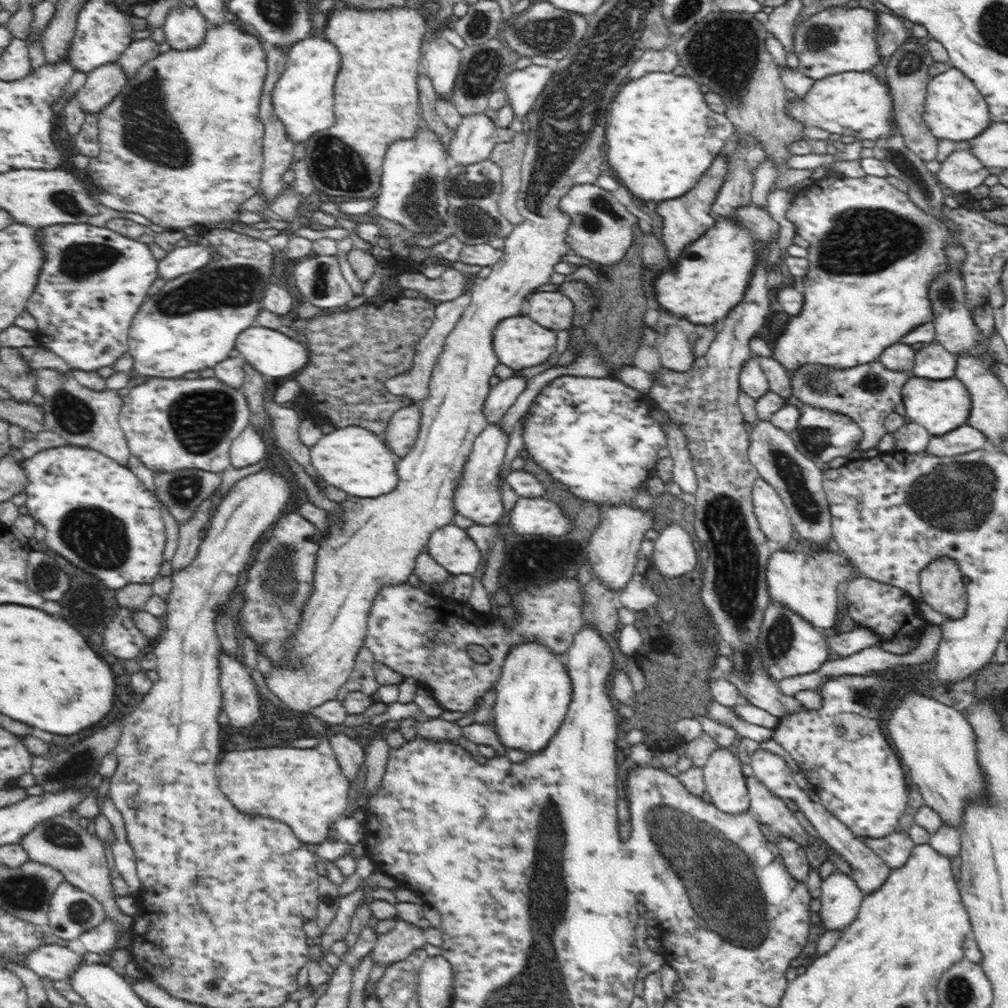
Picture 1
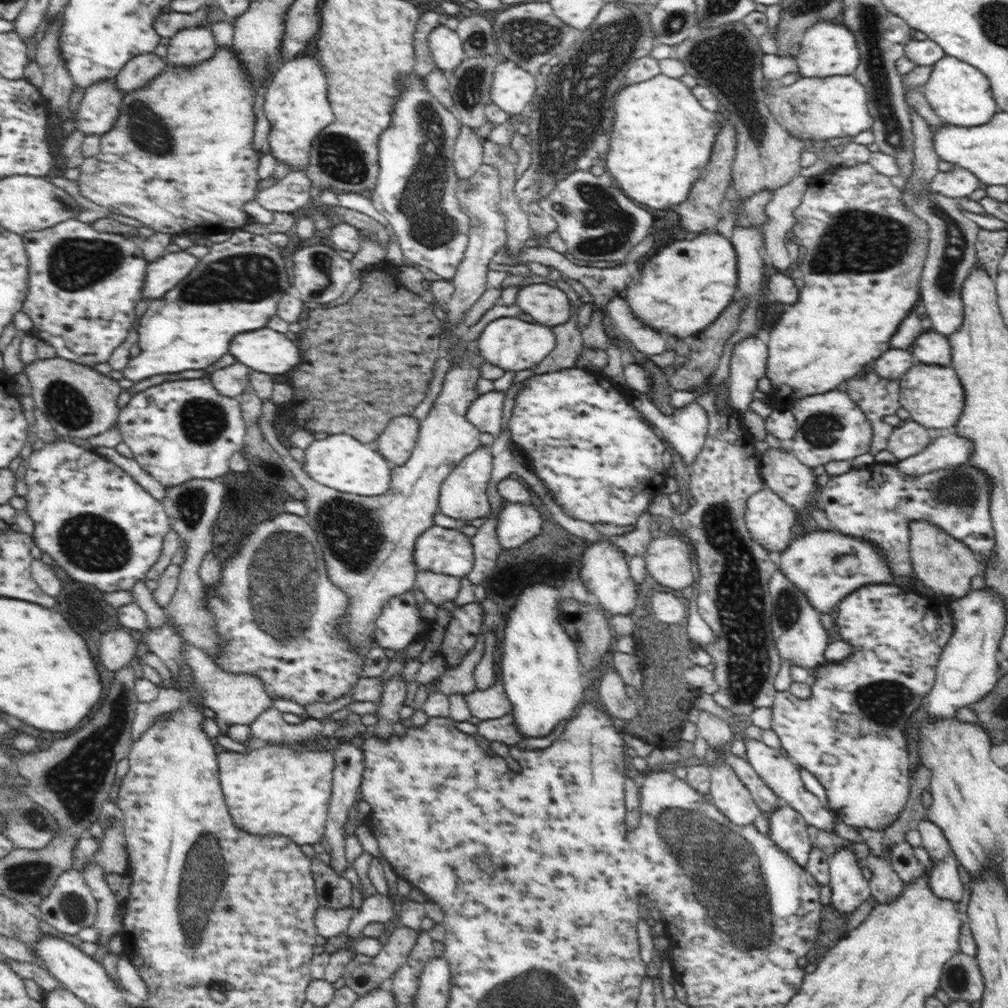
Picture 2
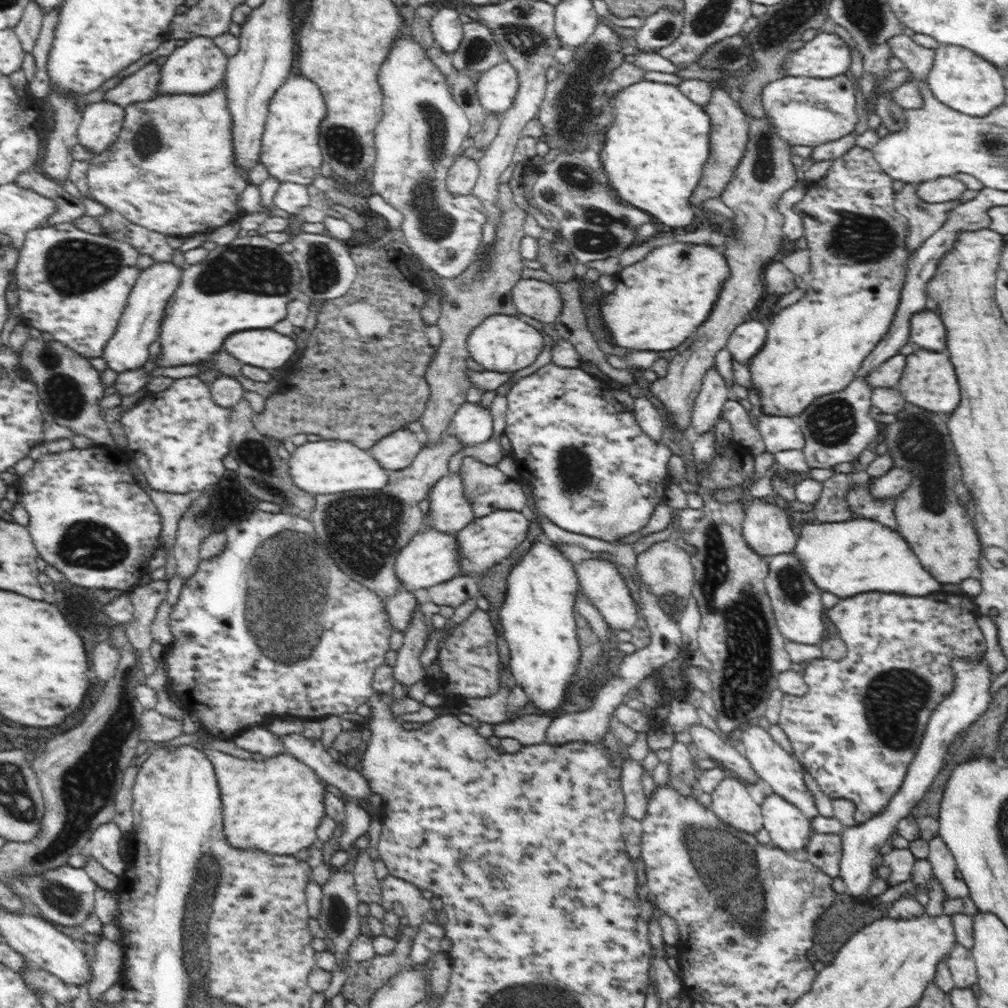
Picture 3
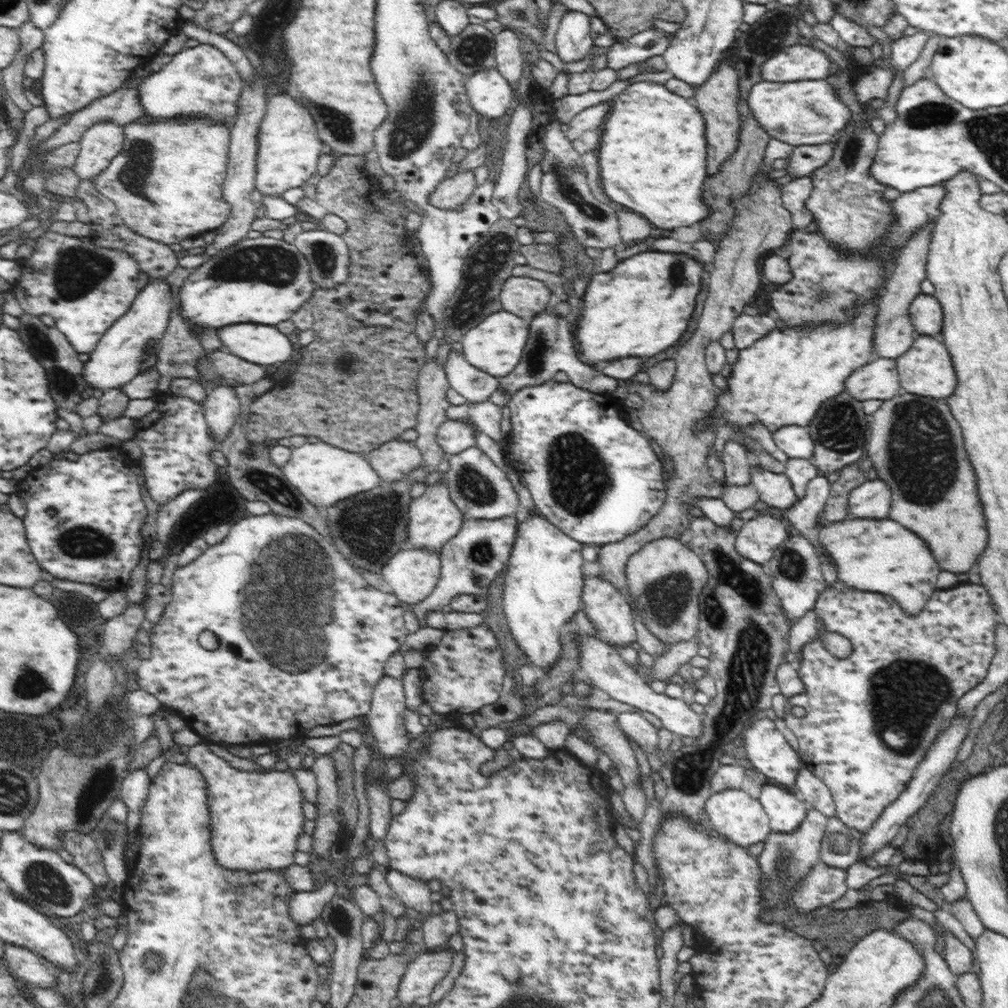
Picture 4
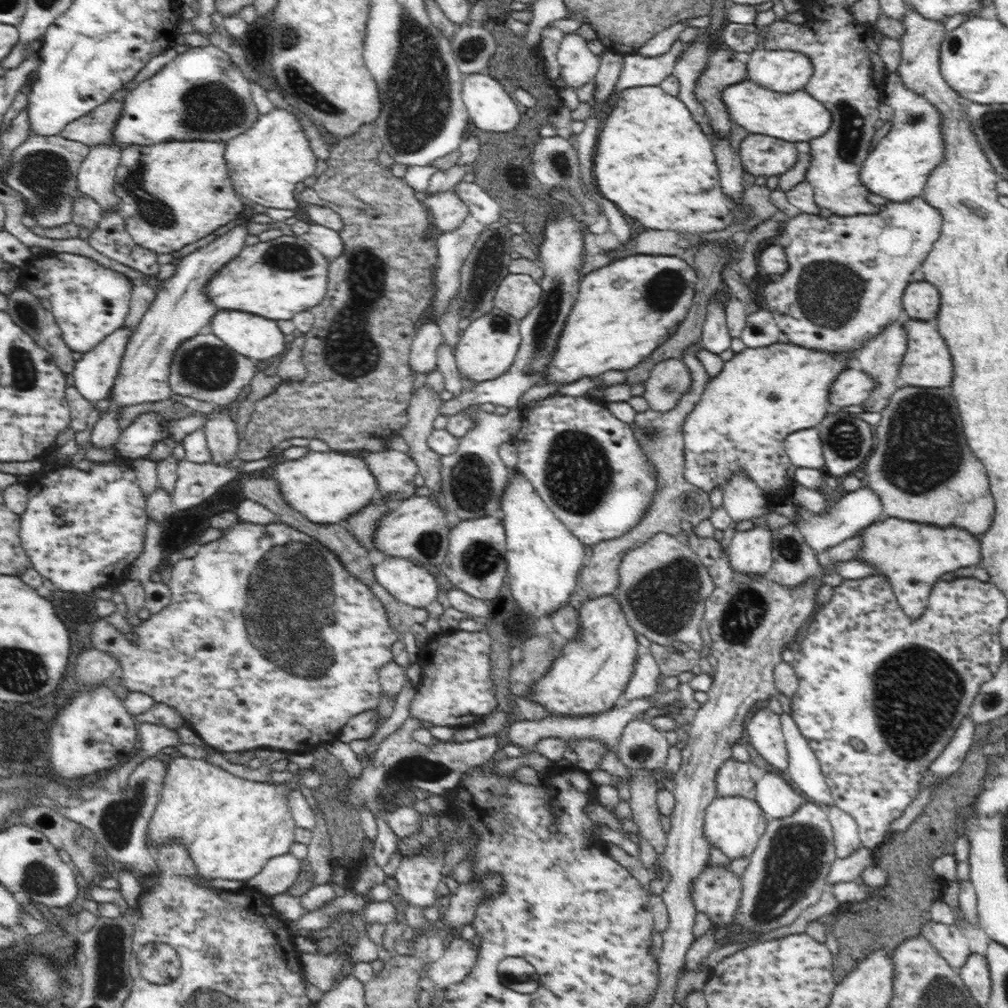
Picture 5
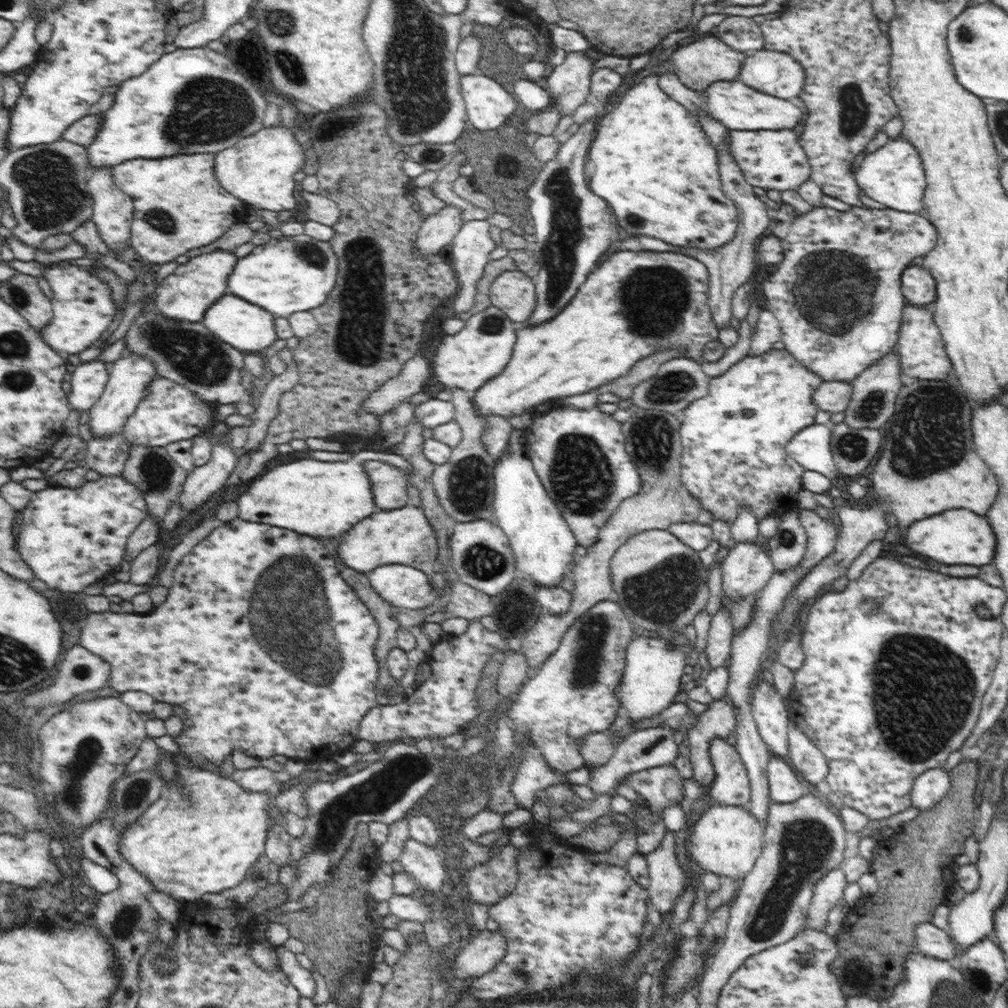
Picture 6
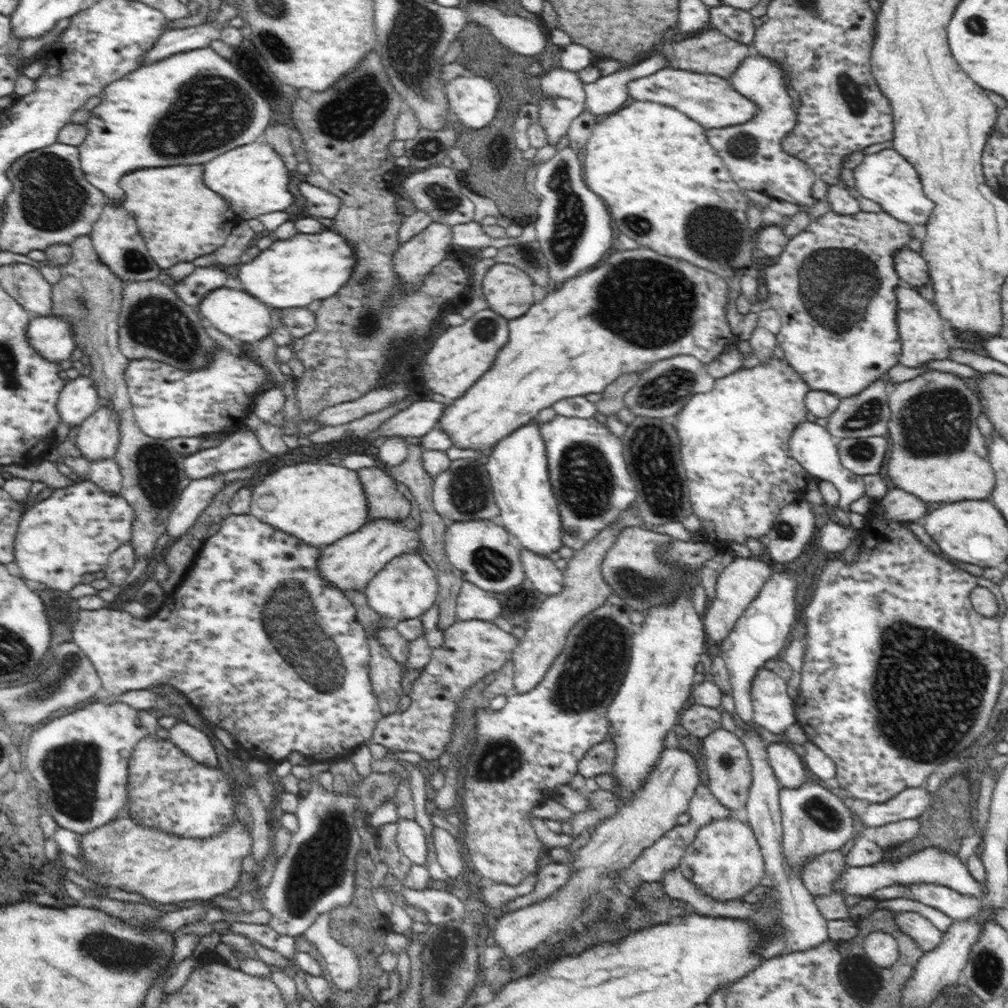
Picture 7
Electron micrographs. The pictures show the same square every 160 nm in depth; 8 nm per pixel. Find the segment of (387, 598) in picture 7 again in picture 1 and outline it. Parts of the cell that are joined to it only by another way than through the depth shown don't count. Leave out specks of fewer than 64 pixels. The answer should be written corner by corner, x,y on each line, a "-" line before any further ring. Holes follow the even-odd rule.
454,522
432,533
426,551
452,576
472,575
481,560
480,549
465,529

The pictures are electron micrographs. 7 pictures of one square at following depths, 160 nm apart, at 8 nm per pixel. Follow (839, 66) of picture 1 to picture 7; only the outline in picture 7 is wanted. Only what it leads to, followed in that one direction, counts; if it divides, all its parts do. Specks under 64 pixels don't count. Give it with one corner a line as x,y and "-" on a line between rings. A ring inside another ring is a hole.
748,56
728,79
734,90
744,97
750,98
750,101
758,107
758,114
750,123
744,122
744,124
736,124
736,126
726,128
708,129
706,132
708,143
716,149
725,168
742,190
756,190
756,192
774,196
778,200
786,200
799,206
812,206
817,201
812,197
812,184
816,179
815,173
808,164
782,150
782,140
794,130
794,126
797,124
797,114
793,109
795,95
787,84
787,76
785,76
783,68
767,56

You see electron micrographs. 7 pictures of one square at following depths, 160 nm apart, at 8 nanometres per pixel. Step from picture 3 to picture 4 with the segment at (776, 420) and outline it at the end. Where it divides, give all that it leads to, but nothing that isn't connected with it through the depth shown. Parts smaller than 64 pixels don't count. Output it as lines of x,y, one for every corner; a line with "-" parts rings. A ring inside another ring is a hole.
782,426
772,432
772,438
778,448
785,452
789,458
807,458
810,460
814,454
814,440
807,427

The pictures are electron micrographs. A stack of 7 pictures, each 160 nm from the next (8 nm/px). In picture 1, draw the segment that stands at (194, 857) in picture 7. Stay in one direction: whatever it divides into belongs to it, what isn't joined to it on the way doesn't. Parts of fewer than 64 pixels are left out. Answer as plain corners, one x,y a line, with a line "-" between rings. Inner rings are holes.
328,737
321,738
317,746
307,749
289,746
240,750
238,747
233,751
226,751
217,764
216,776
220,790
240,812
283,822
307,845
326,841
330,827
343,814
348,804
350,780
343,775

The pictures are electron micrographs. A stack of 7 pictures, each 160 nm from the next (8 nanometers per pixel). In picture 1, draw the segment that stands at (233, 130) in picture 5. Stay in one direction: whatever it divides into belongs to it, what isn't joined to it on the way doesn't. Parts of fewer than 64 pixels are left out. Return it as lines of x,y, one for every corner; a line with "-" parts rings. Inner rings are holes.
181,5
172,9
165,18
165,38
174,50
190,50
204,42
210,24
195,7

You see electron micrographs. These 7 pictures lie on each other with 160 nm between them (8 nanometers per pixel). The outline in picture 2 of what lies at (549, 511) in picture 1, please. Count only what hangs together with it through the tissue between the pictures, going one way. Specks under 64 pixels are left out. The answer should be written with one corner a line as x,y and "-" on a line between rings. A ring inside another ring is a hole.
531,502
508,503
497,516
496,536
501,549
518,548
525,541
540,535
542,517

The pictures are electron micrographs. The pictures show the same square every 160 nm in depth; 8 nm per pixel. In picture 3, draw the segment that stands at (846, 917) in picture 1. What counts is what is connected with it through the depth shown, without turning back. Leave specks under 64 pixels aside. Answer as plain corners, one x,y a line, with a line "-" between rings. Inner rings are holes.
985,657
978,660
952,660
952,669
954,669
954,688
944,700
936,706
932,712
928,727
924,730
922,742
916,750
914,760
909,764
904,782
898,789
898,792
890,799
890,802
870,820
856,825
855,827
846,827
840,832
842,839
842,859
840,862
840,874
843,882
849,890
852,898
861,897
868,892
868,886
874,877
874,866
876,856
879,850
884,846
884,842
893,836
897,830
898,822
901,818
910,816
911,810
920,802
920,799
926,794
930,784
934,782
936,775
944,766
944,758
948,754
948,748
952,742
967,730
976,720
979,720
992,699
990,694
990,680
992,672
989,671

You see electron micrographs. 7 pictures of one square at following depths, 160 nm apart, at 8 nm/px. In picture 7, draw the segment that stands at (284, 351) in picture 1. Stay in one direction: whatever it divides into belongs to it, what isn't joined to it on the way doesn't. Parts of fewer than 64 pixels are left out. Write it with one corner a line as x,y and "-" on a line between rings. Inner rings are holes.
229,287
215,288
208,292
199,302
200,316
209,326
231,336
239,344
246,346
251,342
263,339
273,330
270,312
263,302
246,291
238,291

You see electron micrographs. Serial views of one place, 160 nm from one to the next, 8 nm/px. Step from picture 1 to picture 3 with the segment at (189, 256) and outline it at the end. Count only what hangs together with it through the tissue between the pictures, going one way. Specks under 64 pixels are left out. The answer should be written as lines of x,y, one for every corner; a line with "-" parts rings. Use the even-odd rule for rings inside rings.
153,262
148,268
142,268
136,284
129,294
115,333
105,344
102,358
108,365
107,368
116,373
134,371
148,362
150,344
158,341
160,336
160,322
166,310
168,300
180,284
183,269
172,262

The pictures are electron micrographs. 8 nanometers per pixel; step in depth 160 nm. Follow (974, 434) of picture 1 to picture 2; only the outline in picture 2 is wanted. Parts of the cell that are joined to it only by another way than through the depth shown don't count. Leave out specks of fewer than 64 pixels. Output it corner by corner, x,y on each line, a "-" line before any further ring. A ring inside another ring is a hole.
953,433
931,440
922,452
909,456
896,465
905,476
922,476
942,468
967,464
972,451
971,440

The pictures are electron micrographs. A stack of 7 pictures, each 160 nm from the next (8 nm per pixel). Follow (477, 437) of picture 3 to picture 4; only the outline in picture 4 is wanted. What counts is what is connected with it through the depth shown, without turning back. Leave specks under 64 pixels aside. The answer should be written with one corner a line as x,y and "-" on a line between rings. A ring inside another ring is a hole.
446,419
437,432
437,443
442,450
449,455
457,455
464,449
477,444
475,432
478,430
472,422
465,422
464,419

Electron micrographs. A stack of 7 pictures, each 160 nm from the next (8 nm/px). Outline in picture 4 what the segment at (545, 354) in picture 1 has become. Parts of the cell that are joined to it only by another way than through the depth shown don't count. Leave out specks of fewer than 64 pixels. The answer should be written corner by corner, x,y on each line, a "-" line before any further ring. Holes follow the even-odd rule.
504,310
490,313
462,335
463,355
472,366
492,377
507,376
522,356
528,333
527,319

